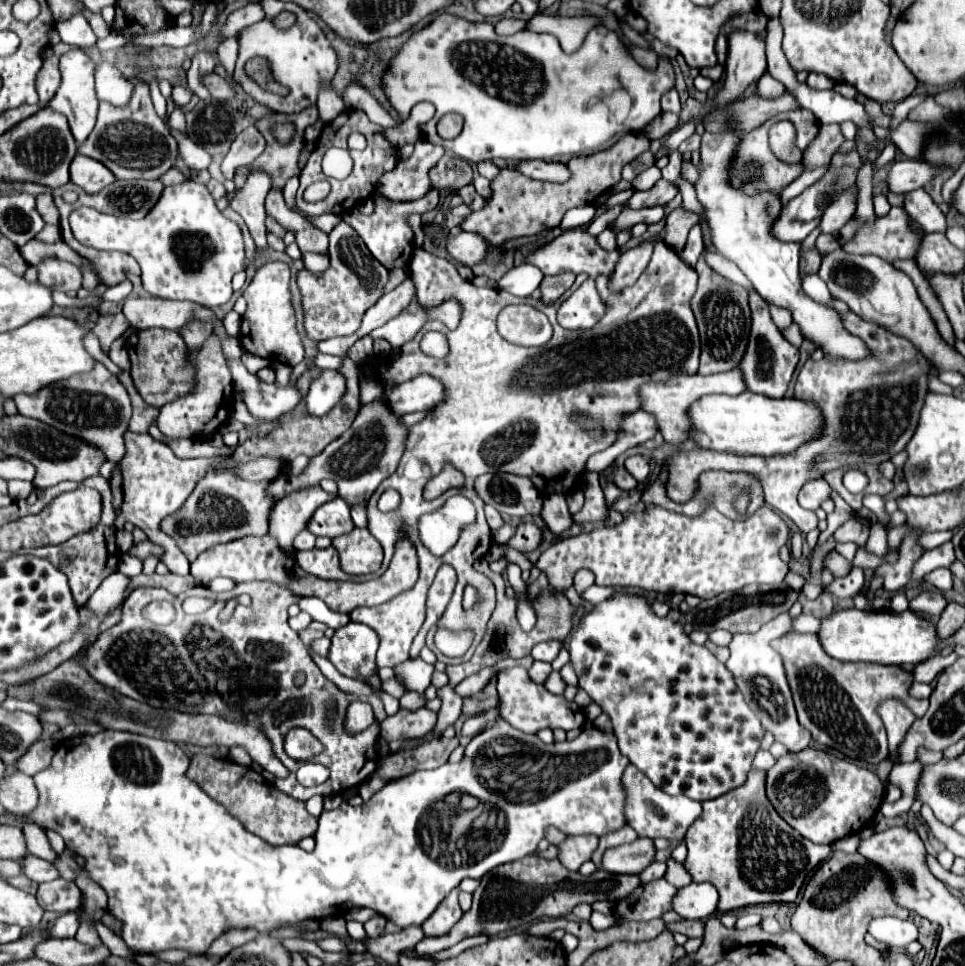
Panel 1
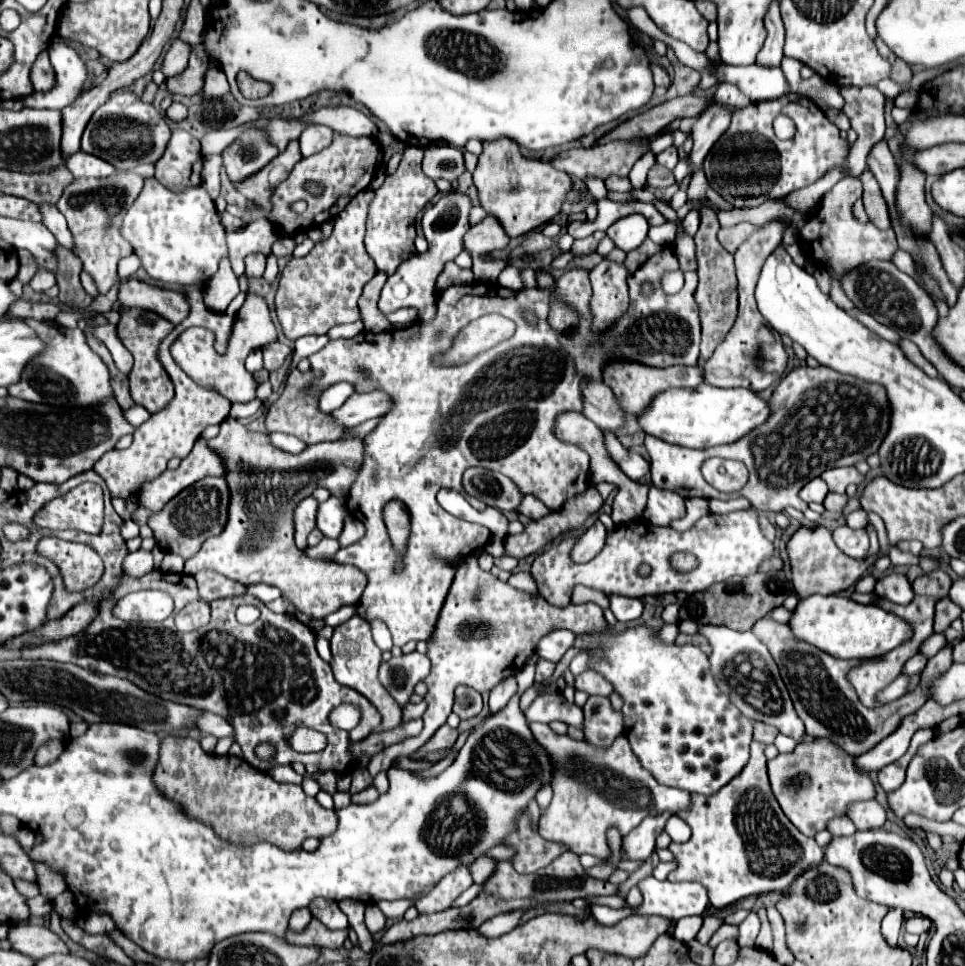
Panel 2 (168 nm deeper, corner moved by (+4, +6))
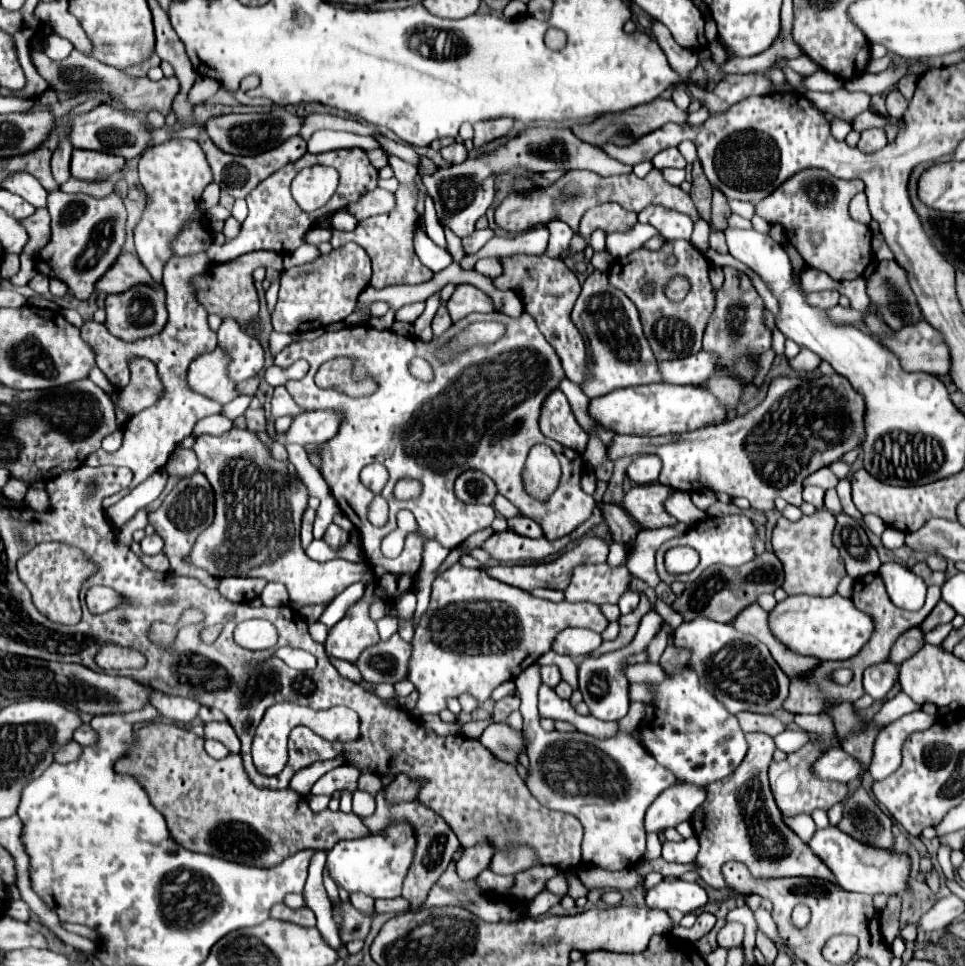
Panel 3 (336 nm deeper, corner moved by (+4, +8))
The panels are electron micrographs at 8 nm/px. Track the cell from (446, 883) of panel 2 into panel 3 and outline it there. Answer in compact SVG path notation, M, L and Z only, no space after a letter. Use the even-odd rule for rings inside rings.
M476 845L466 849L462 859L456 863L456 873L462 881L474 881L490 863L494 849L490 845Z

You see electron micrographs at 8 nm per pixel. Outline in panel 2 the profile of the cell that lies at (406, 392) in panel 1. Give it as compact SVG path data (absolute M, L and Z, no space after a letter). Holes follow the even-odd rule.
M372 391L372 393L354 393L346 399L346 403L340 409L334 409L330 413L332 421L342 425L344 429L356 427L368 419L380 417L382 413L386 413L390 409L390 397L380 395L380 391Z

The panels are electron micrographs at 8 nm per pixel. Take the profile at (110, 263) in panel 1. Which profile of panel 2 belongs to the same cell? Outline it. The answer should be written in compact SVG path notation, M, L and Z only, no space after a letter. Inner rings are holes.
M114 173L104 179L74 179L56 203L64 213L70 233L74 237L74 255L80 257L84 271L94 279L98 295L106 295L114 283L118 283L118 261L132 255L132 245L118 233L126 209L134 203L142 191L144 177L136 173Z

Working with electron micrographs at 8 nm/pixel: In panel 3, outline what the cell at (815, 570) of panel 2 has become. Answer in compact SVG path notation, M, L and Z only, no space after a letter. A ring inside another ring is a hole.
M822 509L814 515L806 515L798 521L788 521L786 517L780 517L774 533L772 533L772 549L774 555L784 565L784 585L782 589L788 595L818 595L818 597L830 597L836 593L838 583L842 577L846 577L844 561L838 553L838 547L832 543L836 517Z

